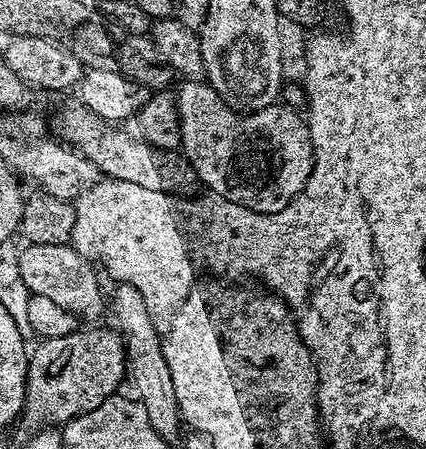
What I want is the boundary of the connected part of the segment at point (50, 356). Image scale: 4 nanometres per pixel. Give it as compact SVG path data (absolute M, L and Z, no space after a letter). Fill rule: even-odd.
M93 327L90 331L84 331L84 329L78 329L72 331L70 335L64 335L58 339L46 339L36 344L38 347L32 348L31 354L28 356L27 362L29 365L29 371L25 375L25 406L23 408L23 423L29 427L29 429L45 429L50 425L64 425L69 422L70 419L76 419L77 416L85 414L85 412L95 409L105 399L110 398L118 390L117 387L121 383L121 375L126 374L127 364L125 361L125 345L124 342L116 330L110 329L108 331L105 327Z

